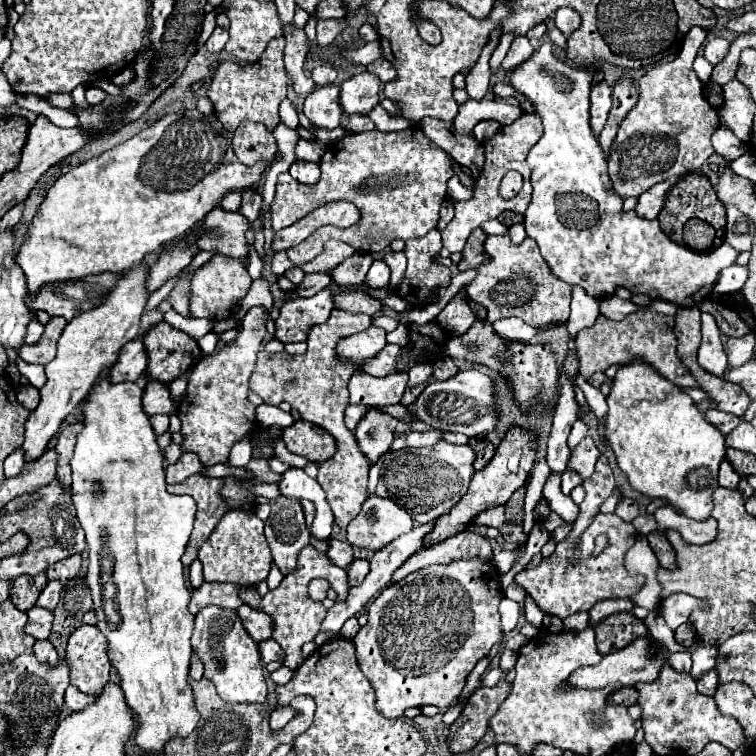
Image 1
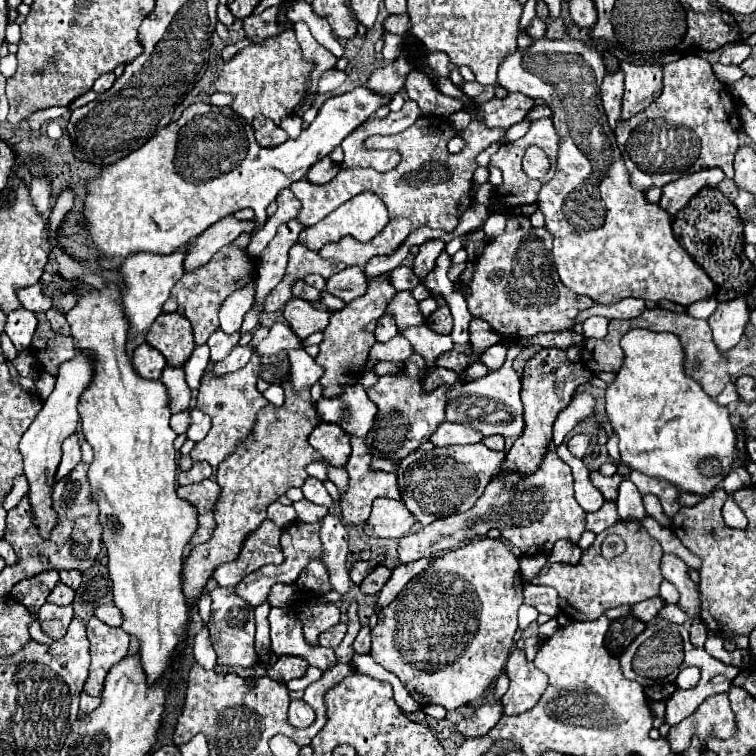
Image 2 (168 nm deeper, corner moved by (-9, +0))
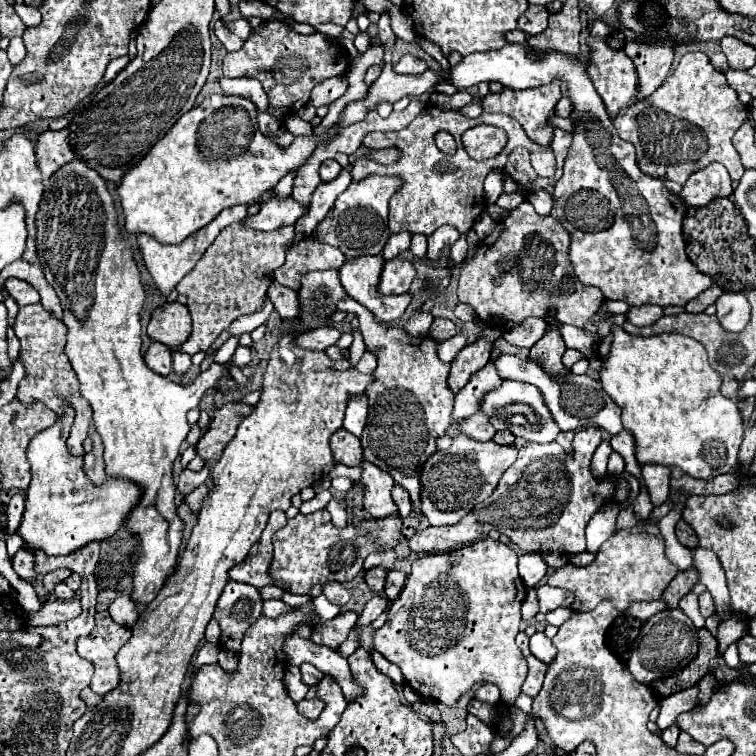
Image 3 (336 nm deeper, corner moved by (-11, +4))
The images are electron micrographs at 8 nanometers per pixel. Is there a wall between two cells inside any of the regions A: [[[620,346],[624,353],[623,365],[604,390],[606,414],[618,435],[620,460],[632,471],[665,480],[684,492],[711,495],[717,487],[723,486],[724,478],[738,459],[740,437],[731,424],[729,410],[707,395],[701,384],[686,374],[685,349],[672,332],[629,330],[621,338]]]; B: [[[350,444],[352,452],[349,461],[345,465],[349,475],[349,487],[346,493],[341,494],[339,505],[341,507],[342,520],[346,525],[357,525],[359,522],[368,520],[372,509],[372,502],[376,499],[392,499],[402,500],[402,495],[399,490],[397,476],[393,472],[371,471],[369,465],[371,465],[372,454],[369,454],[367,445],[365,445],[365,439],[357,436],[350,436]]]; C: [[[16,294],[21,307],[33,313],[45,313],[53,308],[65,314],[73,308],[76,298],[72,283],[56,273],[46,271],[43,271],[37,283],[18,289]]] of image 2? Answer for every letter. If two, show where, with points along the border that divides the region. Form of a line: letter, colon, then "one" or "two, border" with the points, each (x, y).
A: one
B: one
C: one

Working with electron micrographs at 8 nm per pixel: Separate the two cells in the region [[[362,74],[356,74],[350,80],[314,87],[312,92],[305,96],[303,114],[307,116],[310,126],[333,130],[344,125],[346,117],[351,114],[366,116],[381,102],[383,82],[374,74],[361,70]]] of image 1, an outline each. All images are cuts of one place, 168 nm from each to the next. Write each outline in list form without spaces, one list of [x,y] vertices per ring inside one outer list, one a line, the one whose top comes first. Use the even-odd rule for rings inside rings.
[[[363,69],[361,73],[339,82],[339,101],[346,117],[351,114],[366,116],[381,102],[383,82]]]
[[[338,83],[314,87],[305,96],[303,114],[307,116],[310,126],[333,130],[344,125],[346,115],[339,101]]]

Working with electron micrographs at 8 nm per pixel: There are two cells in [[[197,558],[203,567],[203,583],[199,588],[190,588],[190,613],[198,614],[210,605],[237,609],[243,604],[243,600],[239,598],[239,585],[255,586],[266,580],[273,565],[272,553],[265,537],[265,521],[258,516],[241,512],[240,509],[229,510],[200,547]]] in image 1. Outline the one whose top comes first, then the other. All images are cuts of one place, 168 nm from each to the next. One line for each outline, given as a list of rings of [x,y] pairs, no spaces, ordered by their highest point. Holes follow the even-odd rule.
[[[240,509],[229,510],[200,547],[197,558],[203,567],[203,581],[257,585],[266,580],[273,565],[272,553],[265,537],[265,521]]]
[[[203,581],[199,588],[190,589],[189,610],[193,615],[210,605],[237,609],[243,604],[243,600],[239,598],[239,585],[236,584]]]

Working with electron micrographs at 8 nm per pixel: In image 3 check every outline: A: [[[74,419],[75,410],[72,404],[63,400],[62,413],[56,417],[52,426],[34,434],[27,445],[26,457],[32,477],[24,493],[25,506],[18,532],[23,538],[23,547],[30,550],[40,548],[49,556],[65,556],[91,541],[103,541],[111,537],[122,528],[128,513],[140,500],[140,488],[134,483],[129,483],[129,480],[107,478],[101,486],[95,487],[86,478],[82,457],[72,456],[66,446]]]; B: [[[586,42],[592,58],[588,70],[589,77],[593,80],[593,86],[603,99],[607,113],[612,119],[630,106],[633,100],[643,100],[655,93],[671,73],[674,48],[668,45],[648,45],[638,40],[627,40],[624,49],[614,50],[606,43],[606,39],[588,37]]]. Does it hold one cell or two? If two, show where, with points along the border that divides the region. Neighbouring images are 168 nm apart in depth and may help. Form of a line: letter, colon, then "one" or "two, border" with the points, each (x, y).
A: one
B: two, border (624, 49), (623, 51), (634, 65), (637, 83), (633, 96), (634, 99)

